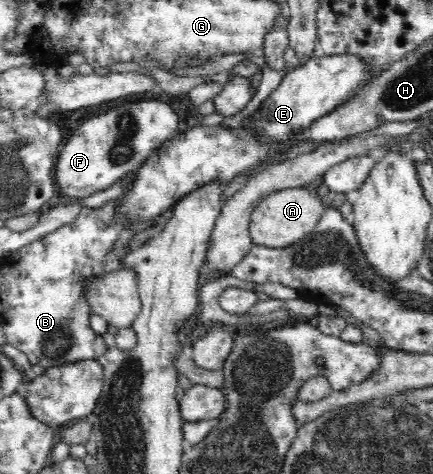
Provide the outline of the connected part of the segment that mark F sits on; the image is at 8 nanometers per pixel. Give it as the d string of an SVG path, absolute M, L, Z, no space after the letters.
M157 100L125 104L87 120L61 145L55 168L58 190L81 200L109 188L127 172L137 171L166 140L174 139L177 124L177 113Z

